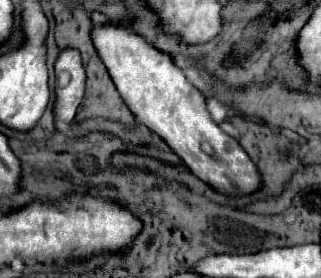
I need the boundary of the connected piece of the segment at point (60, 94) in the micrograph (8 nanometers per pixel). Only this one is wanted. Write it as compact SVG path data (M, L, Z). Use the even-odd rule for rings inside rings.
M75 47L61 49L55 63L55 75L57 75L55 119L69 125L77 113L79 103L83 101L85 79L87 79L83 71L81 55L75 51Z

